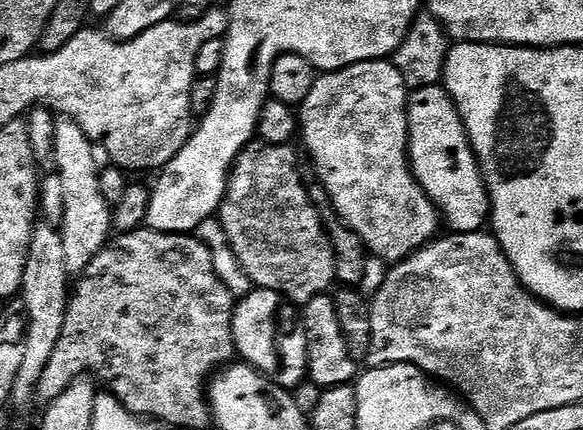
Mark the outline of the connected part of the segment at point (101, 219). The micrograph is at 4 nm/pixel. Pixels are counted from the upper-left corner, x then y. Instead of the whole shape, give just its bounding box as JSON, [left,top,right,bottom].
[51,117,113,277]

